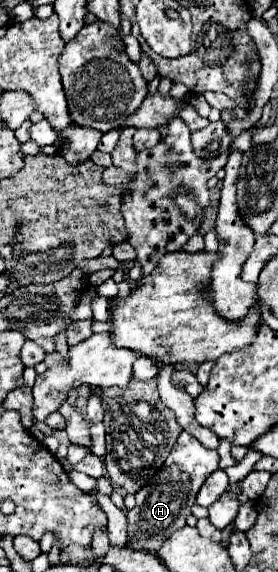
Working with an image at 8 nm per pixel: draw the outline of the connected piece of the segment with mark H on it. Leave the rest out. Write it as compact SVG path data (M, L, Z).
M182 432L178 436L172 452L168 454L166 462L162 464L162 468L152 478L152 482L148 482L146 486L142 486L142 490L138 490L136 506L126 512L126 520L128 520L128 546L132 546L132 550L142 550L142 552L154 554L156 550L160 550L160 544L168 536L172 536L176 530L186 526L186 518L192 514L192 506L196 504L196 494L198 494L200 486L204 484L204 480L218 468L218 462L220 462L220 456L218 456L216 450L204 448L196 438L192 438L190 434Z

